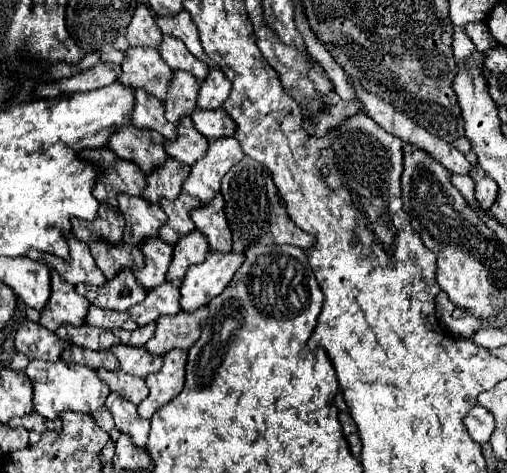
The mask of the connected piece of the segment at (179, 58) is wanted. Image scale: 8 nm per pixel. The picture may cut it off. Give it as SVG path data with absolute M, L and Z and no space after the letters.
M162 36L162 42L158 46L158 52L162 56L162 60L172 68L172 70L188 70L192 72L198 80L206 76L208 66L198 60L182 40L172 38L172 36Z

